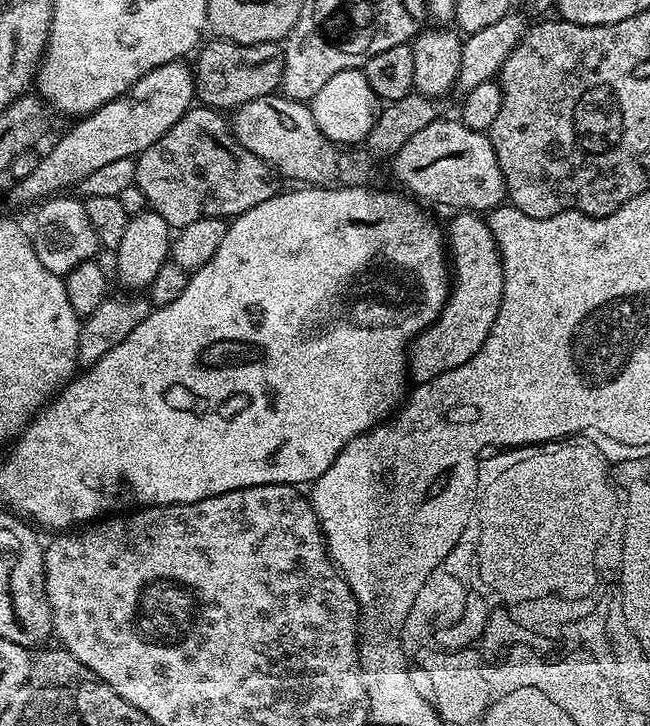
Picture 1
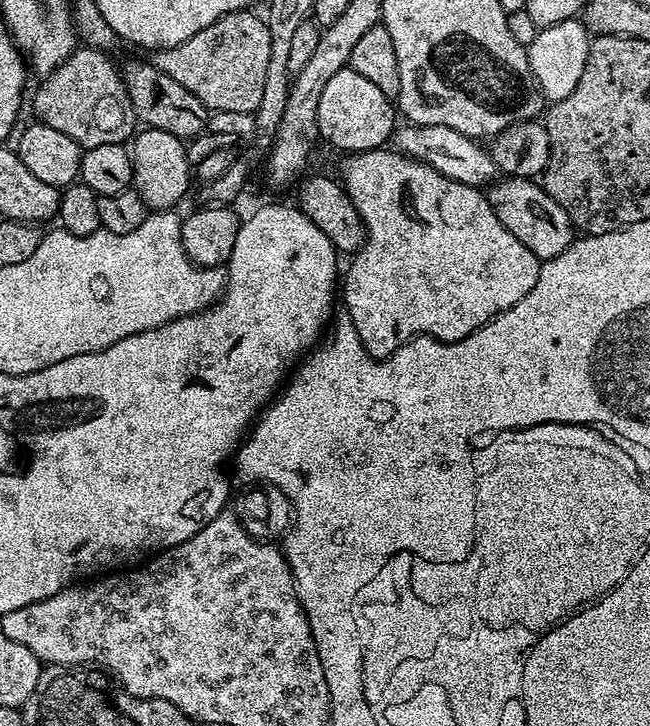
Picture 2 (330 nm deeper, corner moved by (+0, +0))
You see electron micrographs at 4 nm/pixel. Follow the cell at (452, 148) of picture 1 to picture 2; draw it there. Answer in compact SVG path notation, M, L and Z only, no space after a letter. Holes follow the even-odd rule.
M523 176L500 178L487 189L486 195L494 214L498 214L498 222L502 222L502 226L506 226L506 230L510 230L510 234L514 234L514 238L518 238L518 242L541 262L562 254L562 250L571 246L574 239L572 220L535 179Z

